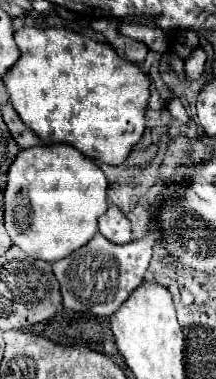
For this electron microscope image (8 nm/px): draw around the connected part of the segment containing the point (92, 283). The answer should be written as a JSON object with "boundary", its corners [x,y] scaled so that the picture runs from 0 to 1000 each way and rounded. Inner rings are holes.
{"boundary":[[[718,570],[690,591],[690,617],[662,633],[625,633],[597,644],[523,644],[468,617],[440,617],[384,654],[366,654],[338,675],[245,691],[245,723],[273,739],[292,813],[338,823],[412,823],[440,834],[523,834],[551,807],[597,786],[597,776],[644,760],[662,744],[662,723],[690,702],[708,649],[745,639],[736,602],[718,591]]]}

